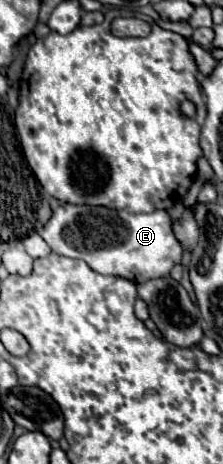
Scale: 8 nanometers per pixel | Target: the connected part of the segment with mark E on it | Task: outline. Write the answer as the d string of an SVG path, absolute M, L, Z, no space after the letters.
M66 203L52 211L50 221L42 229L42 239L58 255L82 259L96 273L124 277L136 285L170 275L182 261L182 245L174 235L172 219L166 211L126 213Z

